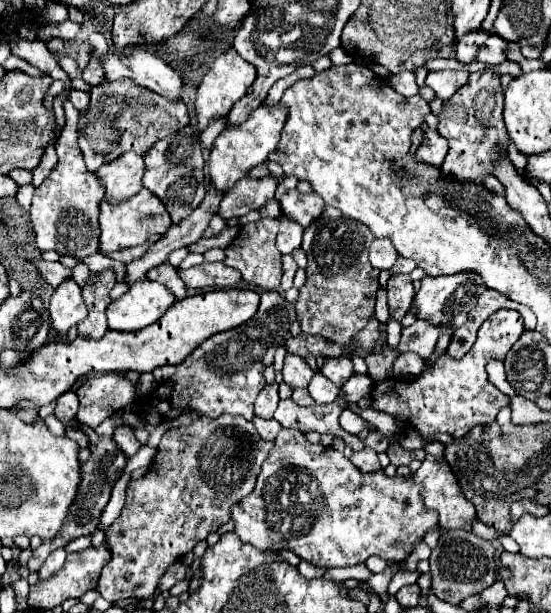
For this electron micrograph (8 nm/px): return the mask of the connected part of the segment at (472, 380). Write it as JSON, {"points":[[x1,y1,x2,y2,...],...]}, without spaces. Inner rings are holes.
{"points":[[501,309,493,313,479,329,477,341,463,359,451,359,441,355,433,361,419,377,411,381,385,379,373,385,371,405,377,411,383,411,397,419,403,427,413,427,423,437,435,433,449,433,451,437,461,437,469,433,475,425,485,425,495,421,497,411,503,405,509,405,509,397,503,395,495,385,489,383,485,365,489,359,505,359,513,343,523,335,523,319,517,311]]}

